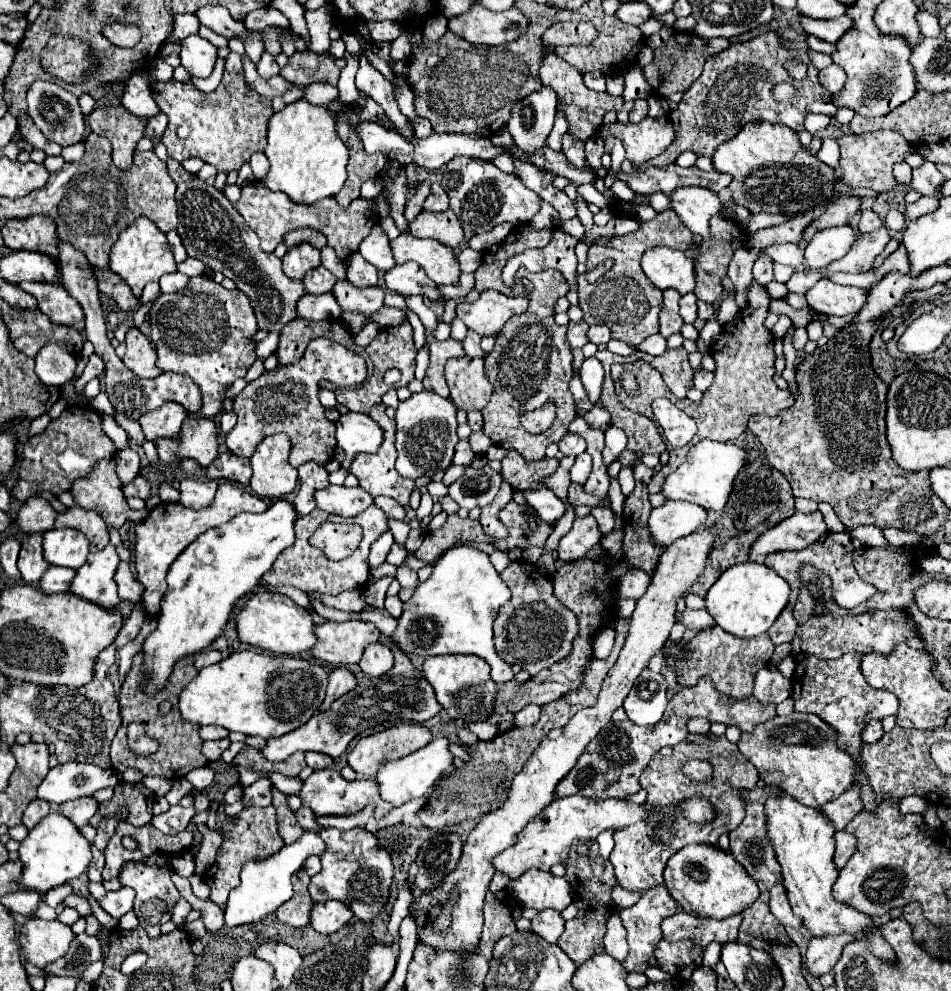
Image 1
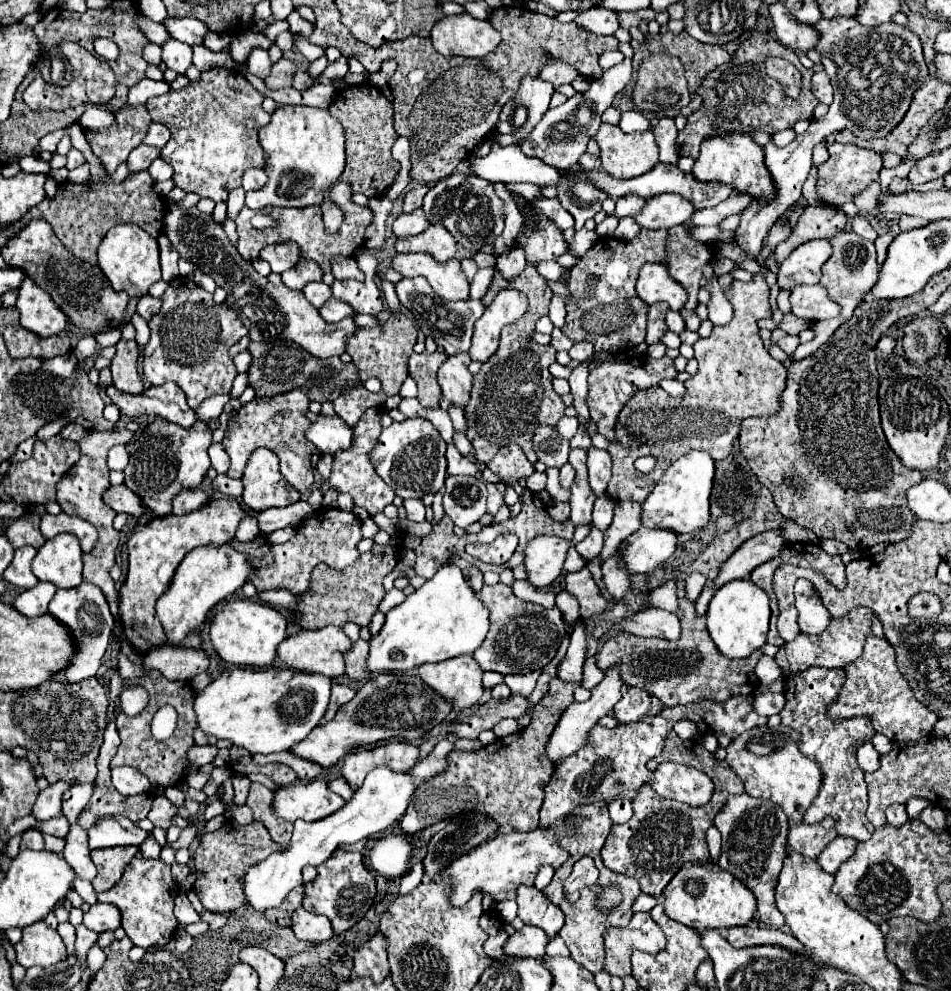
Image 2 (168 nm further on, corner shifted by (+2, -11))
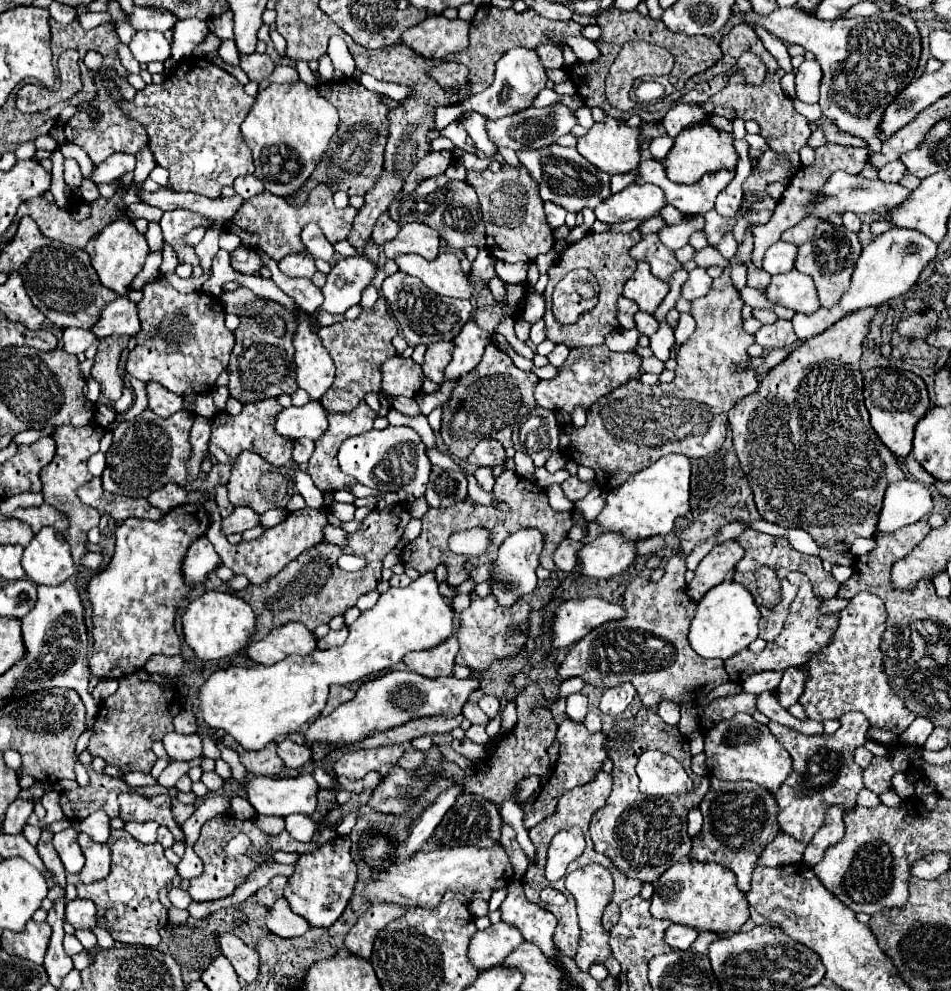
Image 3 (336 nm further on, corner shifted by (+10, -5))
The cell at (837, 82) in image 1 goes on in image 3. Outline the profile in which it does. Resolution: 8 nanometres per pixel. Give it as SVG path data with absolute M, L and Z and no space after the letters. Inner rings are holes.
M815 59L803 61L797 69L797 99L805 103L819 101L819 83L821 83L821 67Z

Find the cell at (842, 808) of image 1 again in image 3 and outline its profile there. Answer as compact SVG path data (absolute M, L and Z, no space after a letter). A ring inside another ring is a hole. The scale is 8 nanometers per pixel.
M779 833L761 853L761 863L767 867L777 867L777 865L789 865L789 863L799 863L803 853L805 853L805 843L797 841L795 837L787 833Z

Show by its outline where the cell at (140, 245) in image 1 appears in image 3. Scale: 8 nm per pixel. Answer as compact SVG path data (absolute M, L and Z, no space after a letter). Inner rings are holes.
M127 219L113 221L113 225L107 225L97 237L93 237L93 241L89 241L89 245L85 247L85 251L89 253L91 265L97 271L101 283L105 287L113 289L119 295L127 293L127 287L131 285L133 277L143 269L145 259L149 255L149 247L147 247L145 237Z

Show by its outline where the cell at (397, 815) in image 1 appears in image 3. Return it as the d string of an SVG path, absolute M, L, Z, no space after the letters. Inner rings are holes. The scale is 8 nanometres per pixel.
M233 815L215 817L215 819L207 821L207 823L201 827L201 835L199 835L197 843L193 845L193 851L195 851L195 853L203 859L203 863L205 863L205 871L203 871L199 877L191 879L191 885L189 885L189 895L193 897L193 901L215 901L215 899L223 899L223 897L233 895L235 889L241 887L241 885L247 881L247 877L261 865L261 863L253 861L249 855L243 855L243 857L237 857L237 859L229 859L229 857L223 853L223 847L227 845L227 841L233 839L237 833L247 833L247 835L249 835L249 839L251 839L251 843L253 843L253 847L255 847L255 853L261 855L263 861L267 859L267 855L271 855L271 853L275 853L275 851L297 851L300 855L311 853L326 842L338 837L334 829L329 829L329 827L321 828L317 831L316 841L314 841L313 837L311 843L304 844L291 839L287 831L283 831L283 833L279 833L279 835L265 835L251 819L239 821L239 819L235 819Z

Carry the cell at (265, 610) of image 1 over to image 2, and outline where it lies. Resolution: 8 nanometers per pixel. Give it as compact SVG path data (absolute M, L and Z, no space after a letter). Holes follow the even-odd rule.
M235 599L227 601L211 619L209 639L213 643L215 653L227 663L269 667L277 657L277 645L287 637L285 629L287 619L279 611L251 599Z

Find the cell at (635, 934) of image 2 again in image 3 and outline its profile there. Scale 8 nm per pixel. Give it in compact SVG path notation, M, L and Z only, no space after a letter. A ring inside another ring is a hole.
M587 865L567 875L565 887L577 901L577 913L579 913L579 925L581 925L581 941L579 941L579 951L575 961L583 971L589 971L593 963L605 963L611 957L609 933L601 925L601 915L613 897L613 877L611 877L611 871L603 865Z

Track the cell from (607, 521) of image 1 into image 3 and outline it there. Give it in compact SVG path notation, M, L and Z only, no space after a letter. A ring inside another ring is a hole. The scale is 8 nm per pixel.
M565 539L559 547L557 547L557 553L553 557L553 561L557 563L557 567L565 573L569 573L573 567L575 567L575 561L577 561L577 551L583 547L585 543L583 541L573 541L573 539Z

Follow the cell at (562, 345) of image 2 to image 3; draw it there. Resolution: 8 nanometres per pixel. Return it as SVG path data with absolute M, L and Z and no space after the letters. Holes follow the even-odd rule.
M537 321L537 323L533 323L529 339L531 339L535 345L539 345L541 341L547 339L547 335L545 335L545 321Z

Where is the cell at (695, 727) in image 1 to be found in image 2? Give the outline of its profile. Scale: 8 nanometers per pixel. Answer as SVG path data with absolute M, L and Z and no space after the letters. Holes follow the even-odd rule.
M681 719L681 721L675 723L673 731L675 731L681 739L691 739L691 737L697 733L697 727L695 727L695 723L689 721L689 719Z

